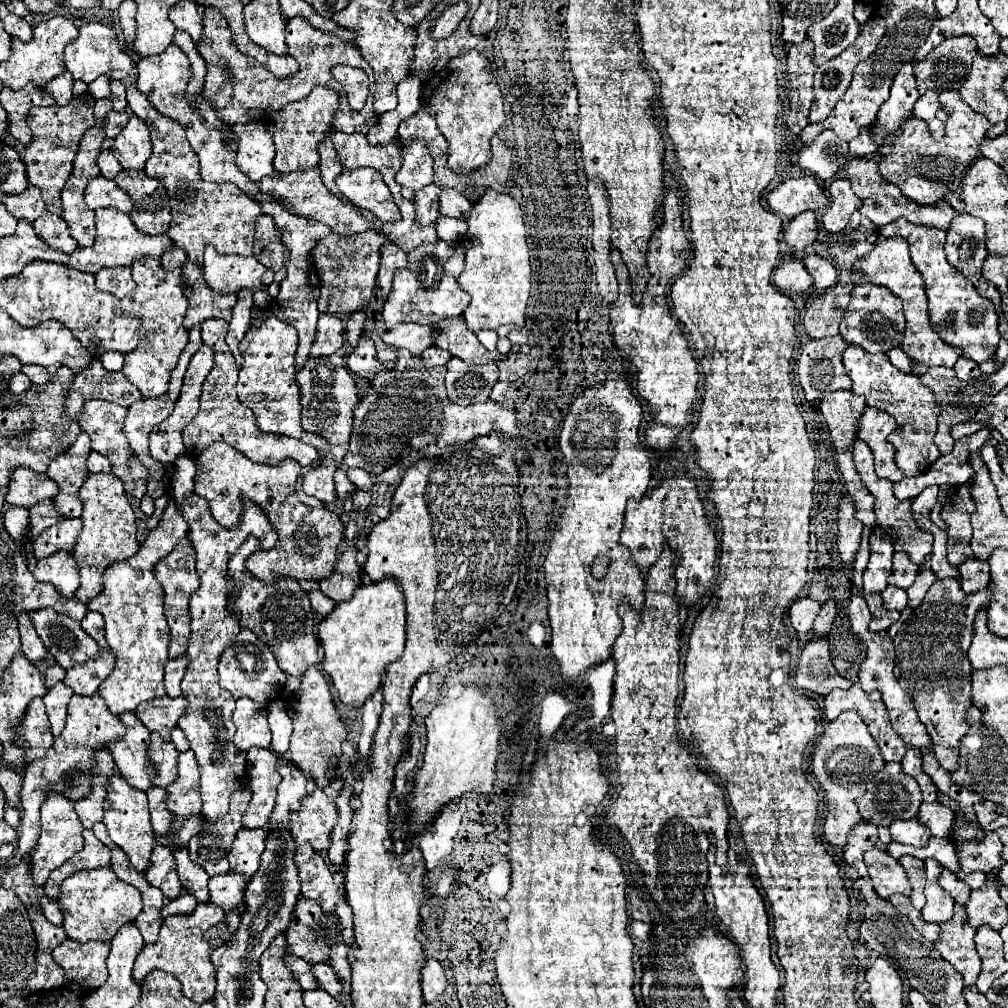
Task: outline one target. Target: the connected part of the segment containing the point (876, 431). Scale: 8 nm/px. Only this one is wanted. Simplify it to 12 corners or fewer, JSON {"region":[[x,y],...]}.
{"region":[[866,407],[858,437],[874,453],[876,475],[894,483],[904,479],[894,465],[888,441],[894,417]]}

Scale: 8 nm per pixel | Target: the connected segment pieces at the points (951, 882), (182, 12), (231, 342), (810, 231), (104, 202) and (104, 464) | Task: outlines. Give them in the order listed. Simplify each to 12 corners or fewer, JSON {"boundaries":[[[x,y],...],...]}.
{"boundaries":[[[948,869],[942,871],[938,883],[954,897],[966,905],[972,889],[954,877]],[[178,1],[170,21],[194,45],[202,41],[202,13],[194,1]],[[250,289],[238,291],[232,309],[226,343],[236,357],[238,367],[242,357],[238,341],[248,331],[252,307]],[[814,213],[790,221],[784,241],[804,251],[818,239]],[[94,177],[84,191],[92,211],[116,207],[128,215],[130,197],[114,181]],[[92,451],[88,457],[90,473],[110,473],[108,457]]]}

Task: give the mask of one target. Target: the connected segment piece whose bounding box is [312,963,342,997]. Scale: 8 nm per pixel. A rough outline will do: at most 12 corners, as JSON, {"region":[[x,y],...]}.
{"region":[[326,963],[312,967],[320,989],[338,997],[338,973]]}

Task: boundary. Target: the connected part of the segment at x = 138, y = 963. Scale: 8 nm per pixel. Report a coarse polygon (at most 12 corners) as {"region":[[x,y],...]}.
{"region":[[198,903],[166,917],[158,941],[136,955],[136,981],[172,973],[196,1003],[212,999],[208,929],[224,909]]}

